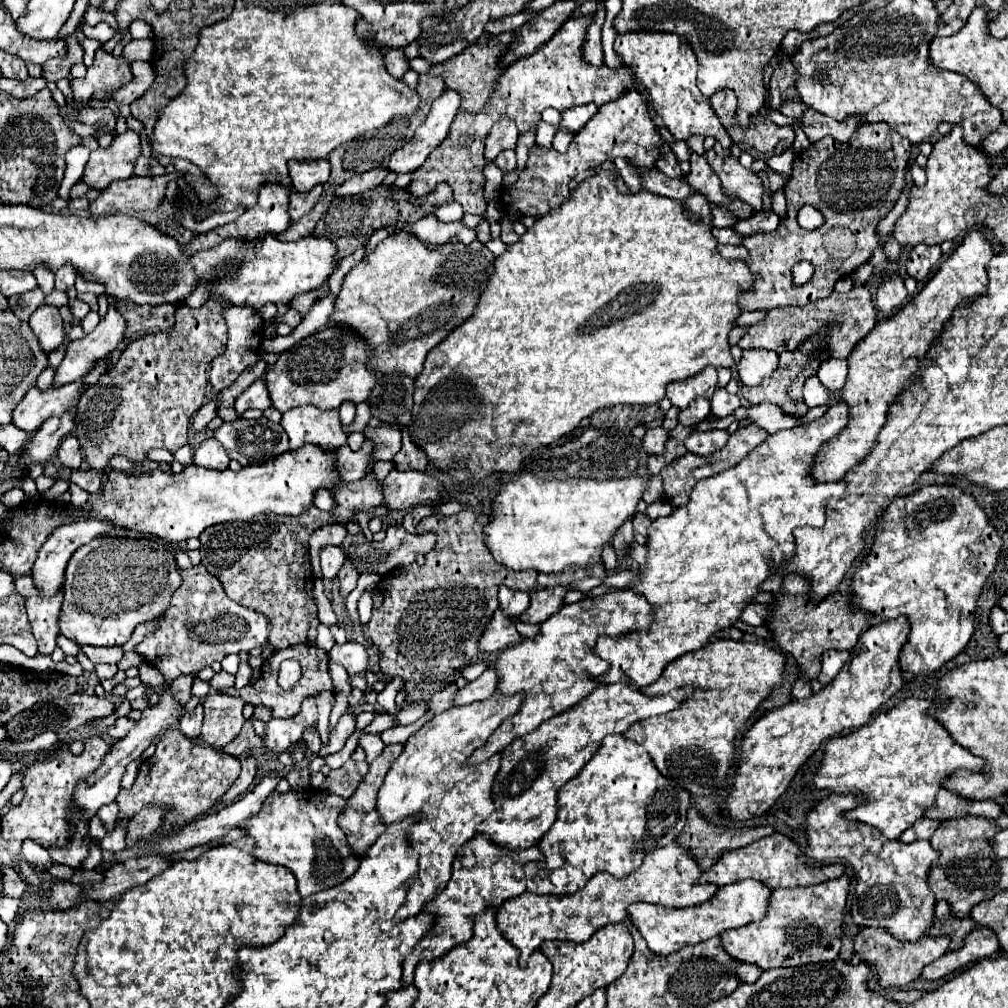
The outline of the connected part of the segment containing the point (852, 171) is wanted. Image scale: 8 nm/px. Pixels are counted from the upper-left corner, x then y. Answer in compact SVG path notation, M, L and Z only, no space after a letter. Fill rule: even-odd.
M885 123L861 125L847 143L837 143L831 137L825 137L817 143L811 143L805 151L797 153L791 179L785 185L787 217L781 219L779 227L773 233L755 233L745 237L741 243L749 251L745 263L753 273L753 293L745 293L745 297L741 297L741 311L757 311L765 307L771 309L779 305L801 307L809 301L825 299L829 297L829 293L833 293L833 287L839 279L851 275L859 265L867 263L879 245L875 233L877 223L893 209L905 187L905 167L909 159L911 143L893 133L893 129L889 129L889 125ZM803 205L813 205L825 215L825 225L815 233L805 233L805 229L801 229L797 223L797 213ZM799 261L809 261L815 267L815 277L811 277L811 281L803 287L795 287L789 283L789 269Z

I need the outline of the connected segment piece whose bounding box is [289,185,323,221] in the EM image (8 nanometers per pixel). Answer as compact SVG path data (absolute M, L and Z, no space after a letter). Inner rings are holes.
M317 185L309 193L291 193L291 197L289 197L289 215L291 215L291 221L297 221L305 213L309 213L313 209L313 205L319 201L321 193L323 193L321 185Z

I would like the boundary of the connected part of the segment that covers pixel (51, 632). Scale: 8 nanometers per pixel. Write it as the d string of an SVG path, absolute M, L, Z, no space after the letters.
M59 591L55 597L49 597L49 599L39 596L25 599L25 607L27 607L33 635L39 643L41 655L51 655L55 649L55 637L59 633L61 603L63 603L63 591Z

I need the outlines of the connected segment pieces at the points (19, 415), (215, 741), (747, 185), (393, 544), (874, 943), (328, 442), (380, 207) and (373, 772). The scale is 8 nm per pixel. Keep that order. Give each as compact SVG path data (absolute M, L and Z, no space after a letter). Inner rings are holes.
M81 381L69 383L59 389L47 389L47 391L37 391L35 387L23 397L23 401L17 405L13 411L13 425L23 429L25 433L35 433L43 421L51 415L61 415L65 413L71 405L77 403L77 393L79 393Z
M209 693L203 699L203 709L205 709L205 719L199 739L205 745L221 749L239 735L245 723L241 699Z
M707 151L707 161L721 179L721 189L729 193L731 197L739 197L741 201L749 203L753 211L761 211L761 197L763 197L763 185L761 179L751 171L745 169L737 157L719 157L715 151Z
M391 525L387 537L381 543L359 543L353 553L347 557L353 559L359 573L377 573L385 575L397 565L409 565L415 561L415 555L425 555L435 545L435 535L411 535L403 525Z
M871 927L861 929L855 937L855 953L861 957L863 963L875 969L881 987L903 987L919 979L923 967L939 959L947 951L947 947L949 947L949 937L921 937L921 941L915 943L901 943L885 929L871 929Z
M311 405L289 409L281 417L281 427L289 435L289 451L297 451L307 443L323 451L335 451L347 443L339 411L321 411Z
M377 187L373 191L365 191L361 195L351 195L351 197L335 197L331 201L331 205L327 207L327 211L321 215L317 227L315 227L315 235L325 235L331 241L337 243L341 257L351 255L357 247L361 247L367 237L373 235L373 231L387 227L387 225L395 225L397 223L397 203L387 203L387 189L381 195L383 187Z
M387 745L383 749L383 753L369 765L369 771L367 775L363 777L363 783L359 783L359 787L355 789L355 793L347 799L345 803L345 809L341 809L341 817L337 819L337 823L341 825L341 829L345 831L347 839L349 839L349 847L351 847L351 853L355 857L363 857L367 847L371 847L375 843L375 839L385 831L385 825L381 825L379 821L379 815L375 811L375 801L377 801L377 791L391 767L391 763L401 755L403 751L403 745Z

